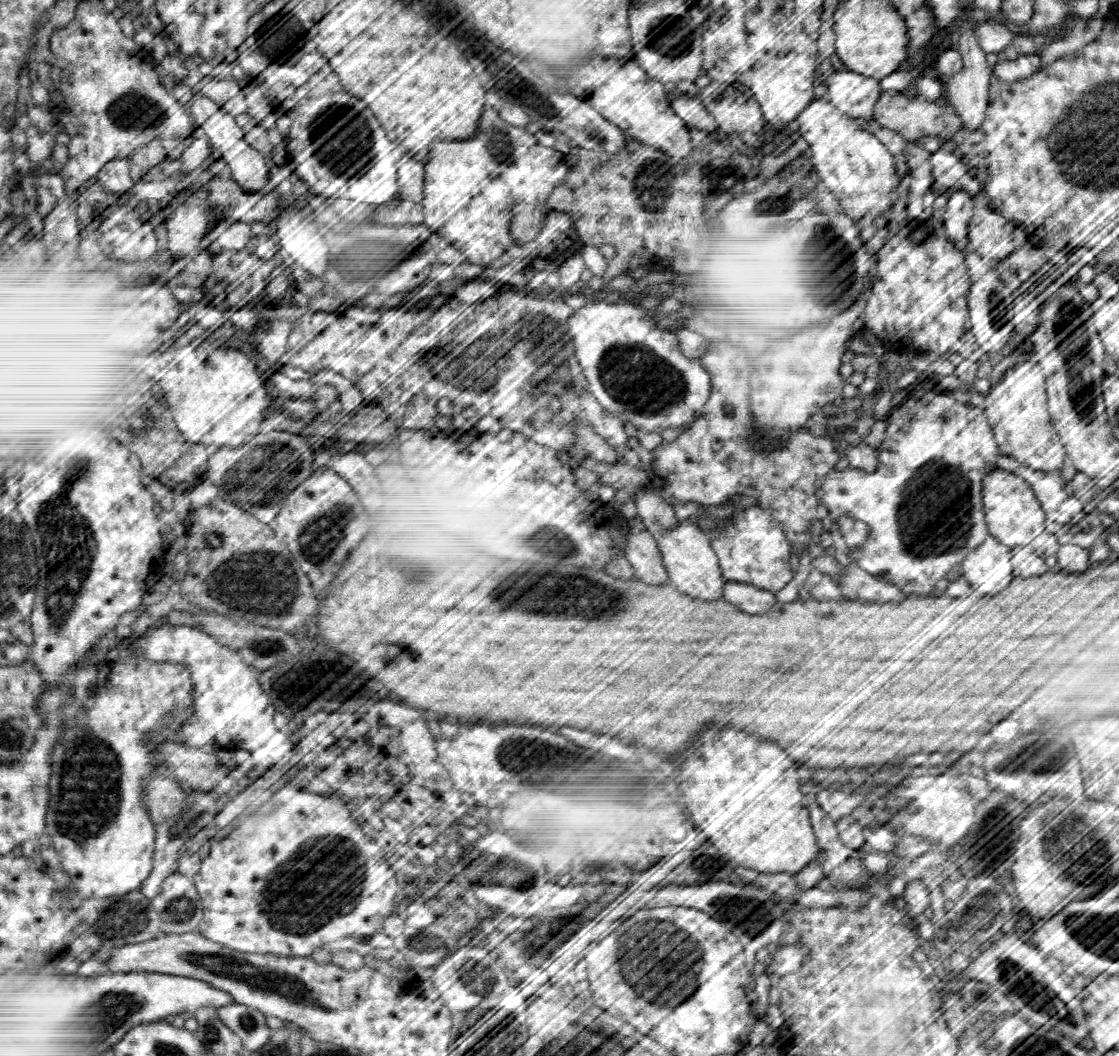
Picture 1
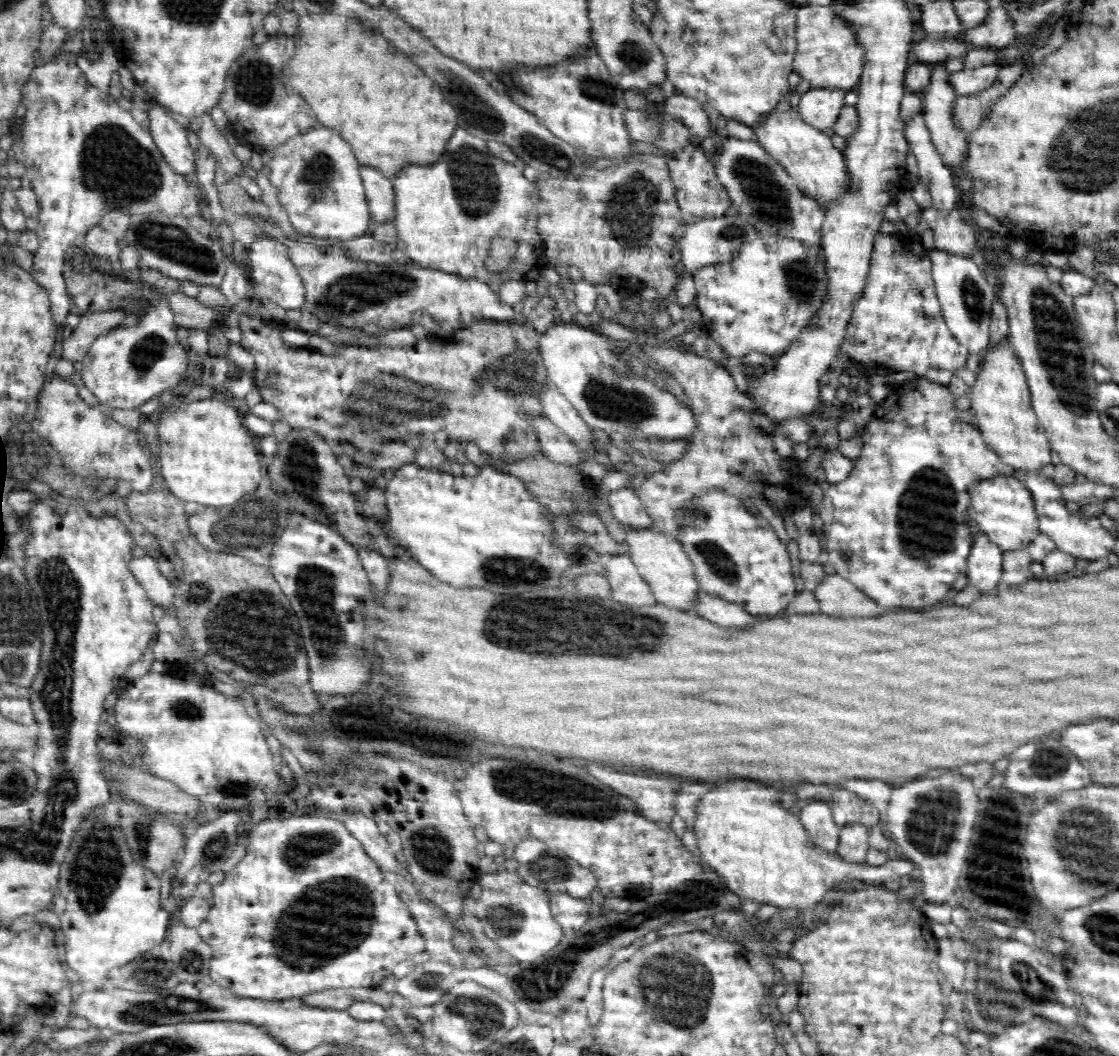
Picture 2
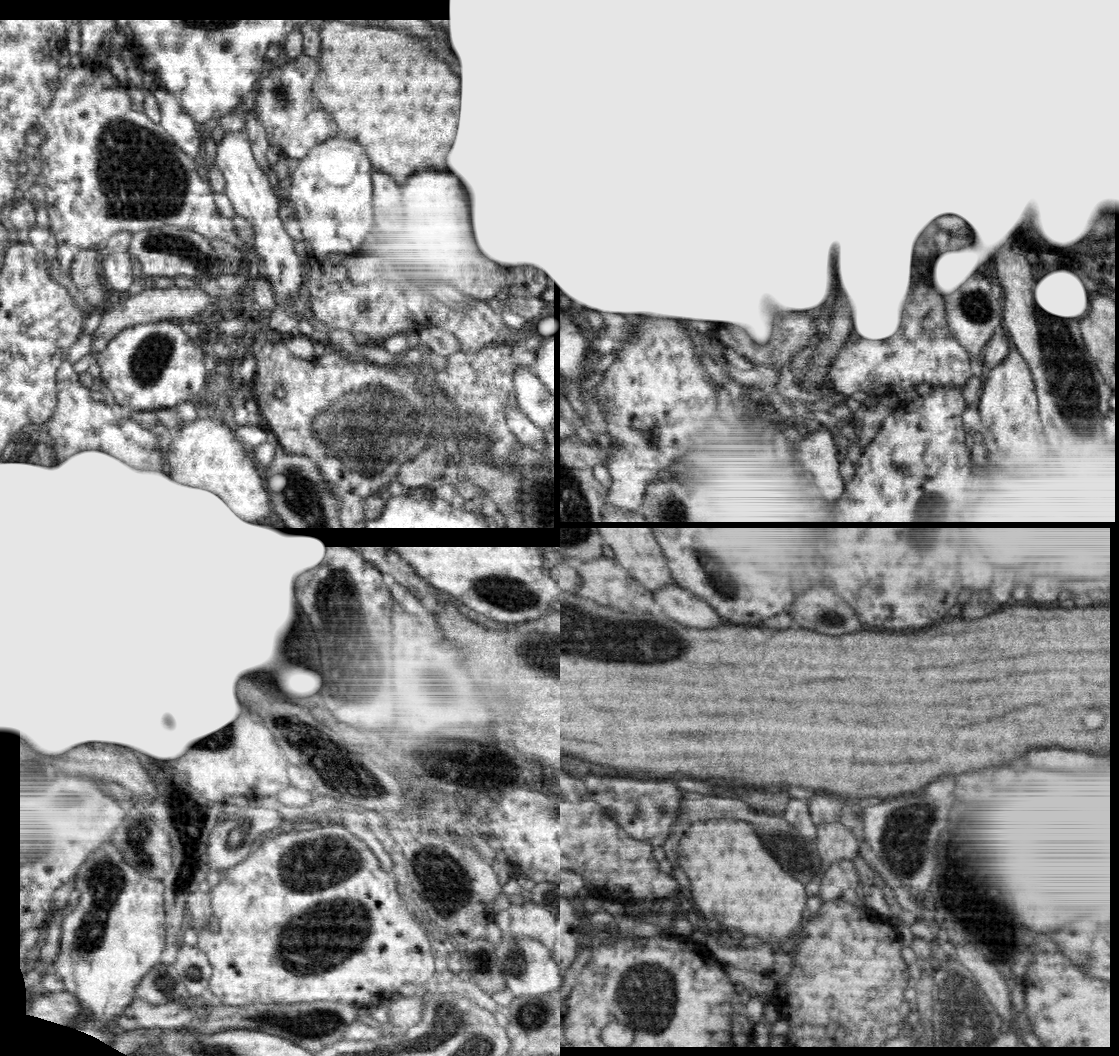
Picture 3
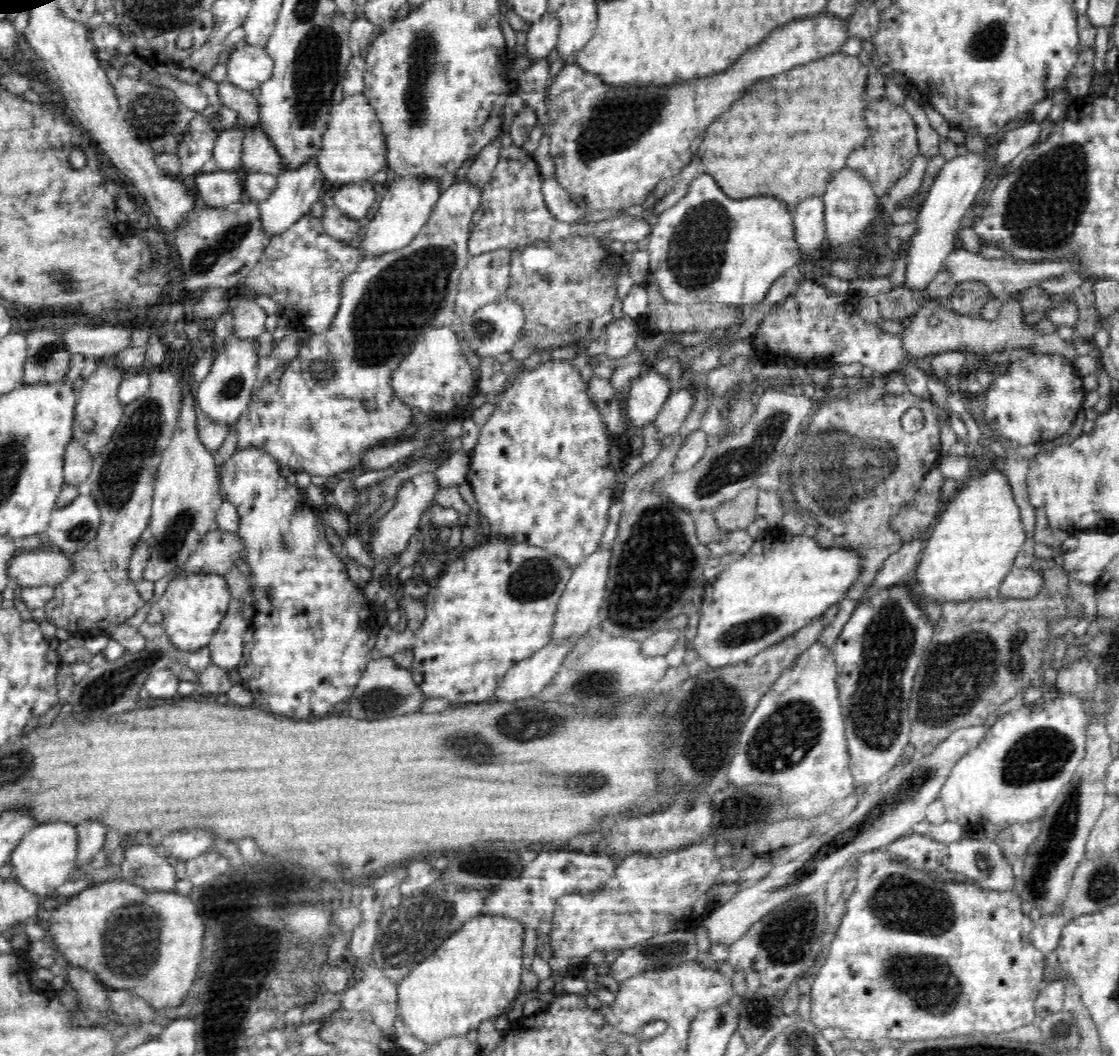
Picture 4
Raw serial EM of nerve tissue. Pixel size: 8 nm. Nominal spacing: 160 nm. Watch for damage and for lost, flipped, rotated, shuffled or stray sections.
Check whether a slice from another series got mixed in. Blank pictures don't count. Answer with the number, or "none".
none

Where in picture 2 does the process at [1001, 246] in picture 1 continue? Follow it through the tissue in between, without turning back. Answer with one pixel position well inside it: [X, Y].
[952, 234]

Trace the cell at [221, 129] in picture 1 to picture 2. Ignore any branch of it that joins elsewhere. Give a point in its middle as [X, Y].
[167, 132]

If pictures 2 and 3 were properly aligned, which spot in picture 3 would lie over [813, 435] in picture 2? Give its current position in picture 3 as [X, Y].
[818, 447]

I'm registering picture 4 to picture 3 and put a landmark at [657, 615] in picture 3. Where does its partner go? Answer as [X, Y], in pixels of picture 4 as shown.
[541, 690]

